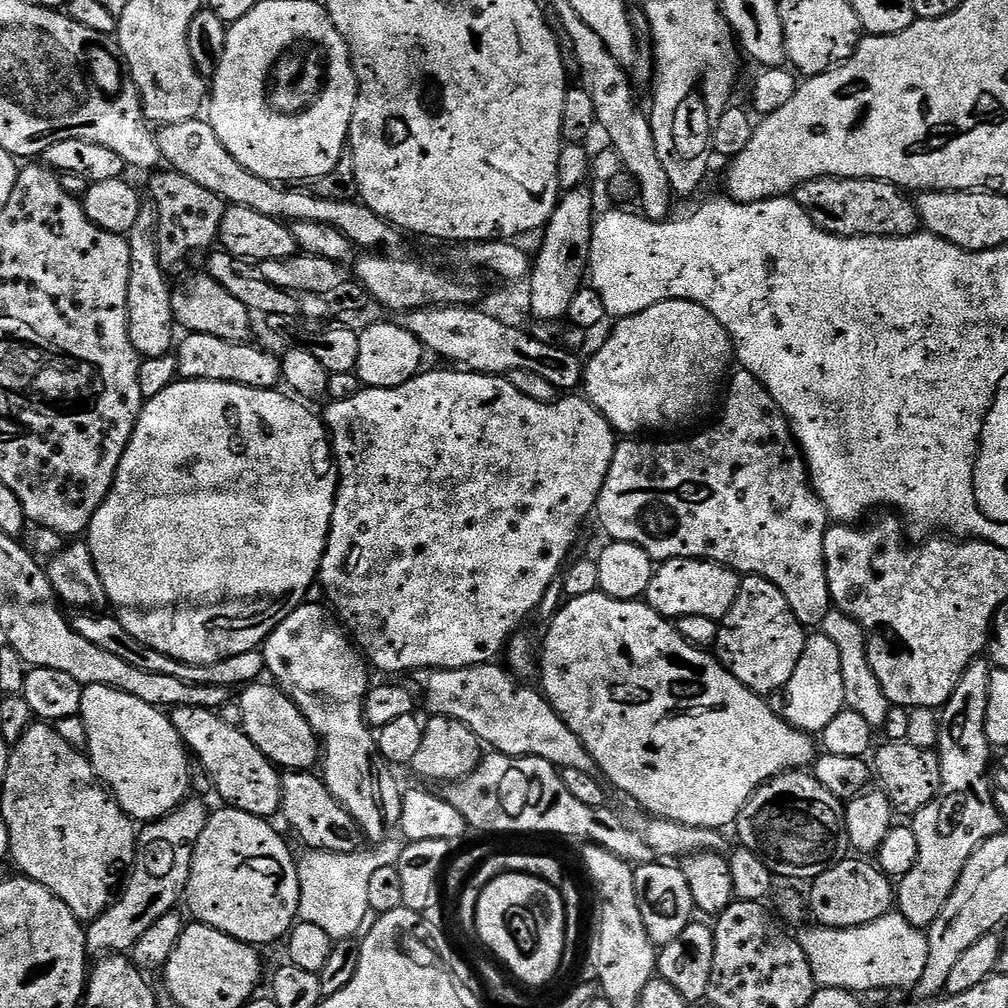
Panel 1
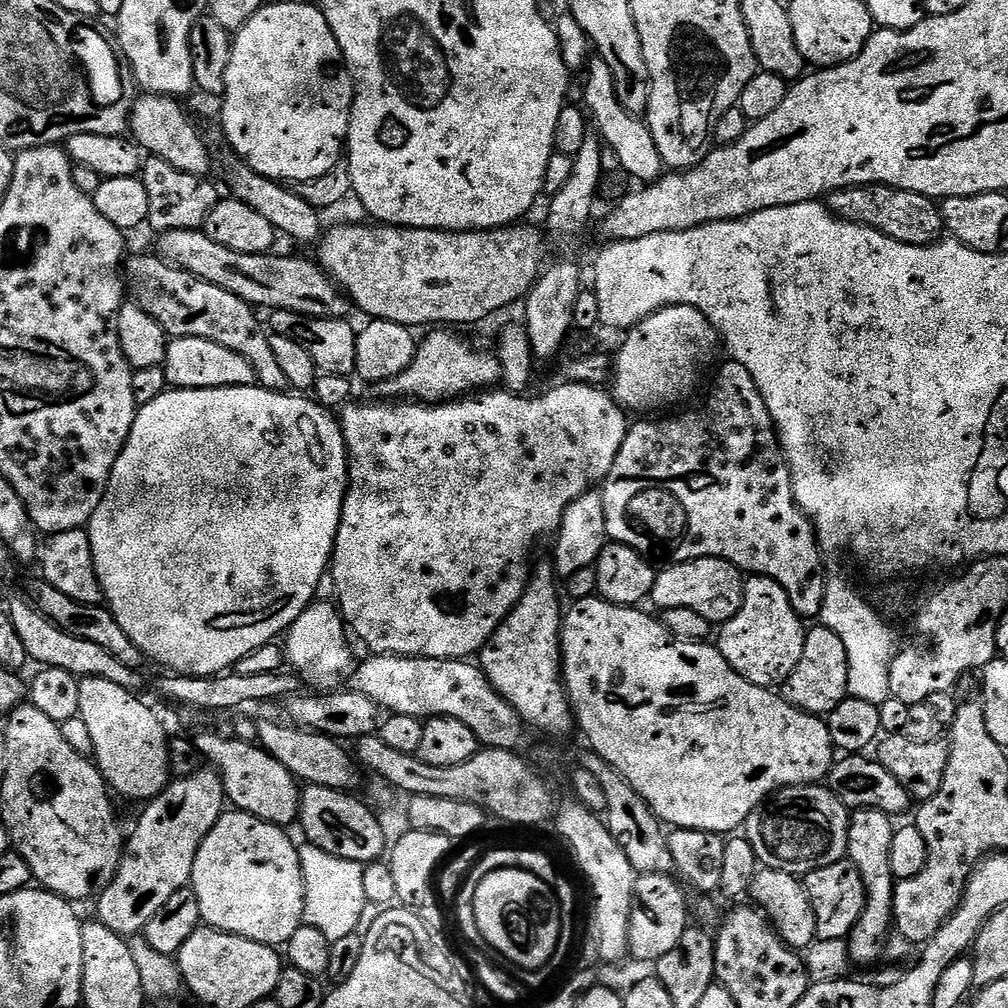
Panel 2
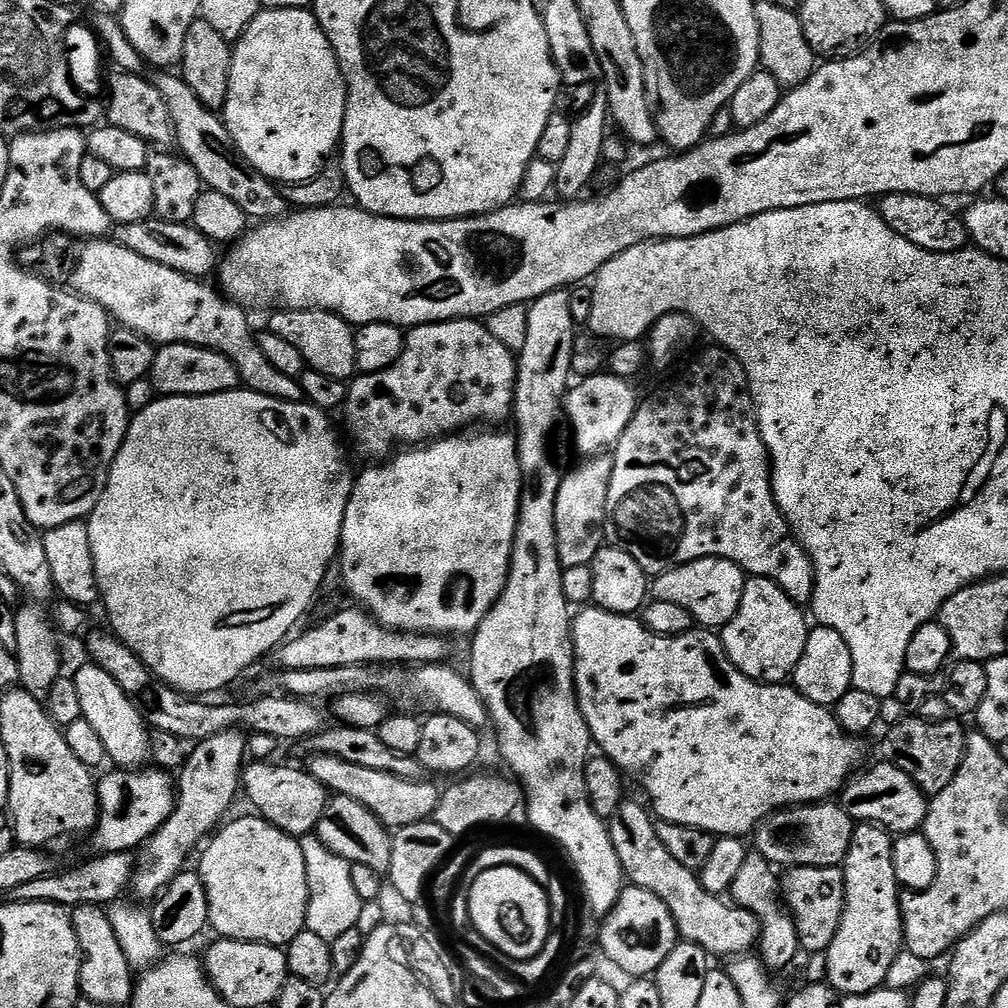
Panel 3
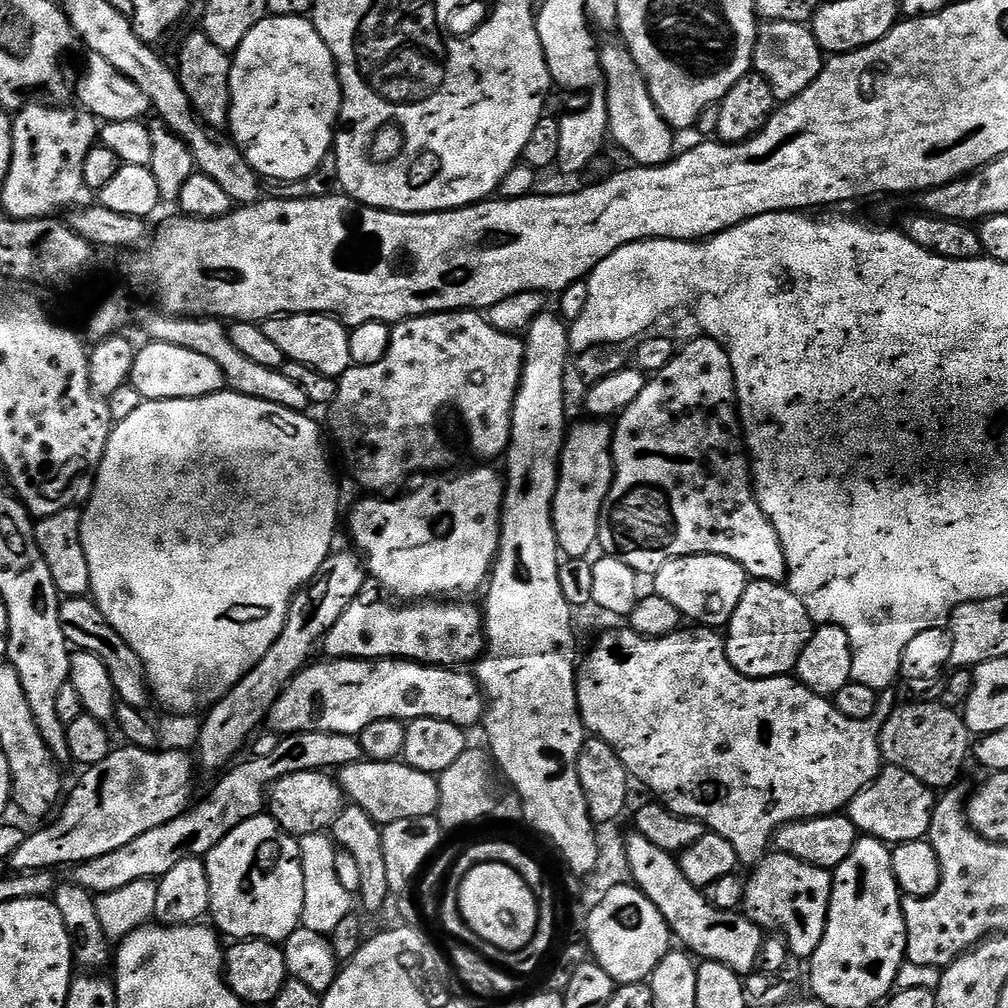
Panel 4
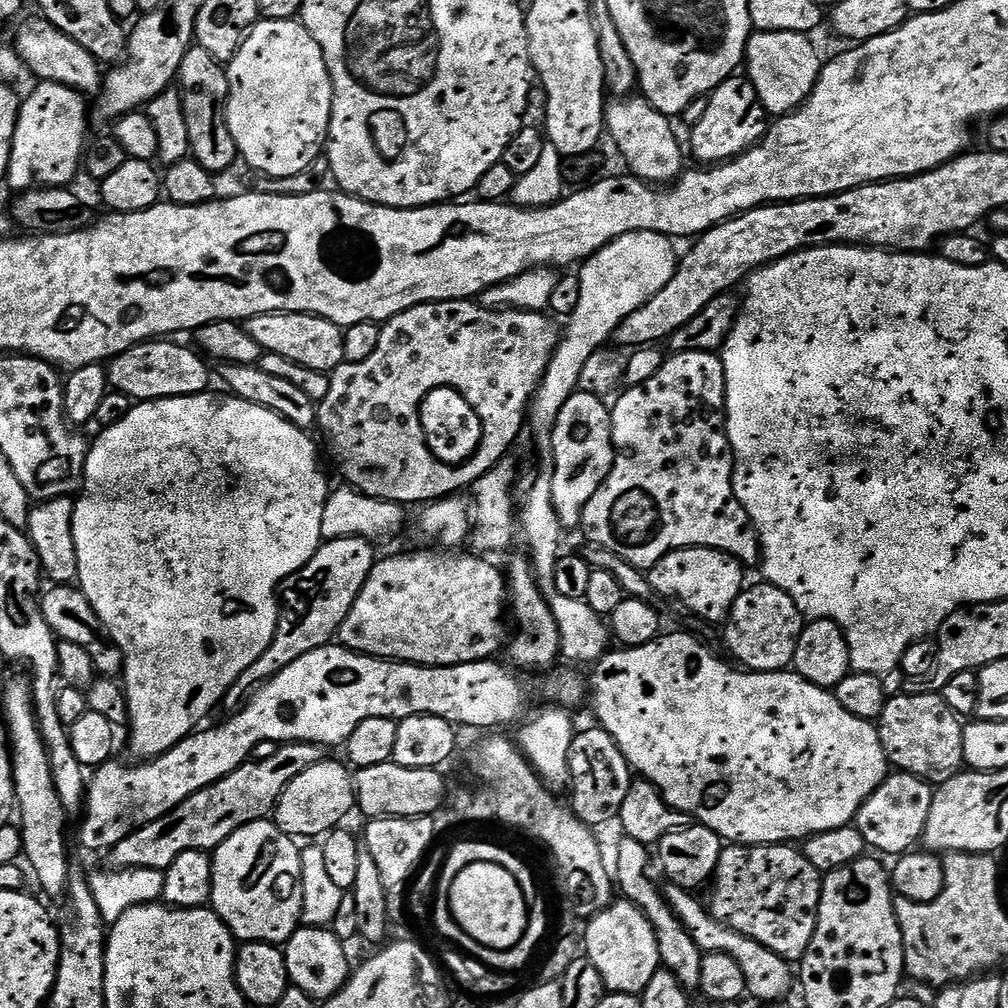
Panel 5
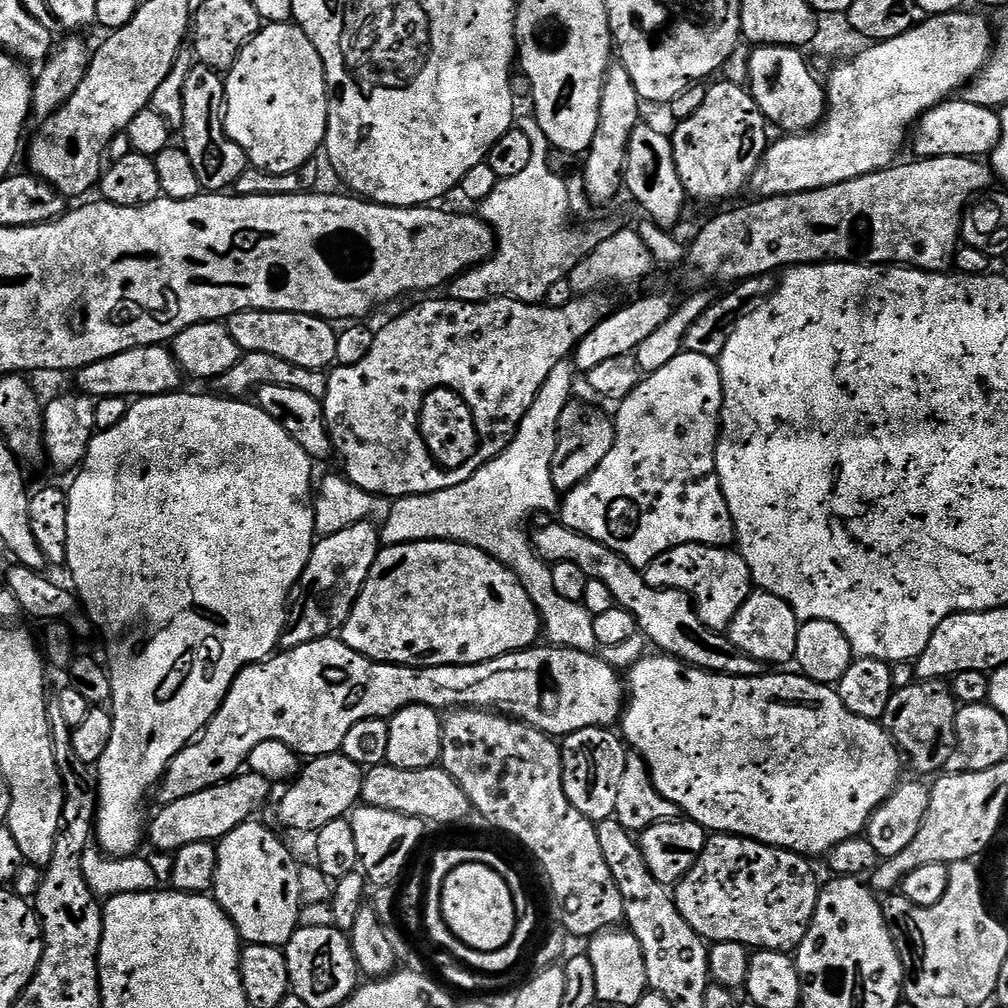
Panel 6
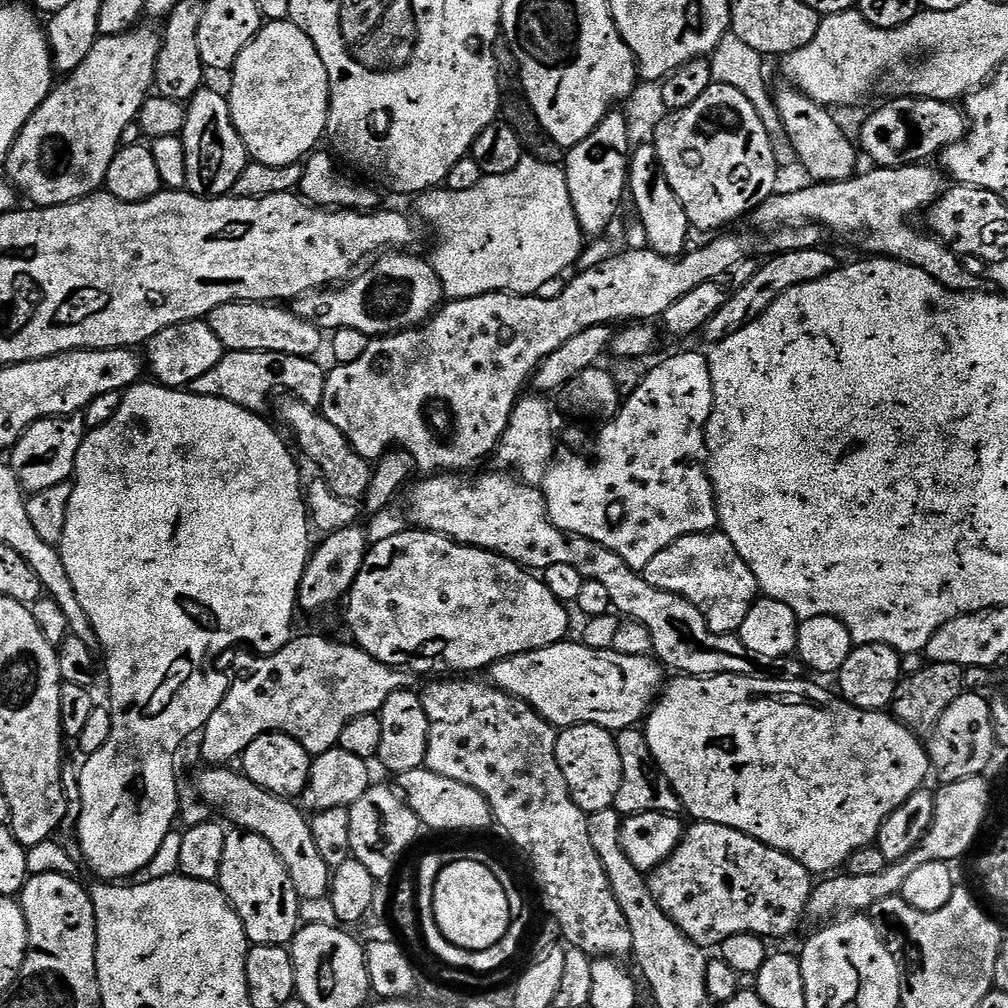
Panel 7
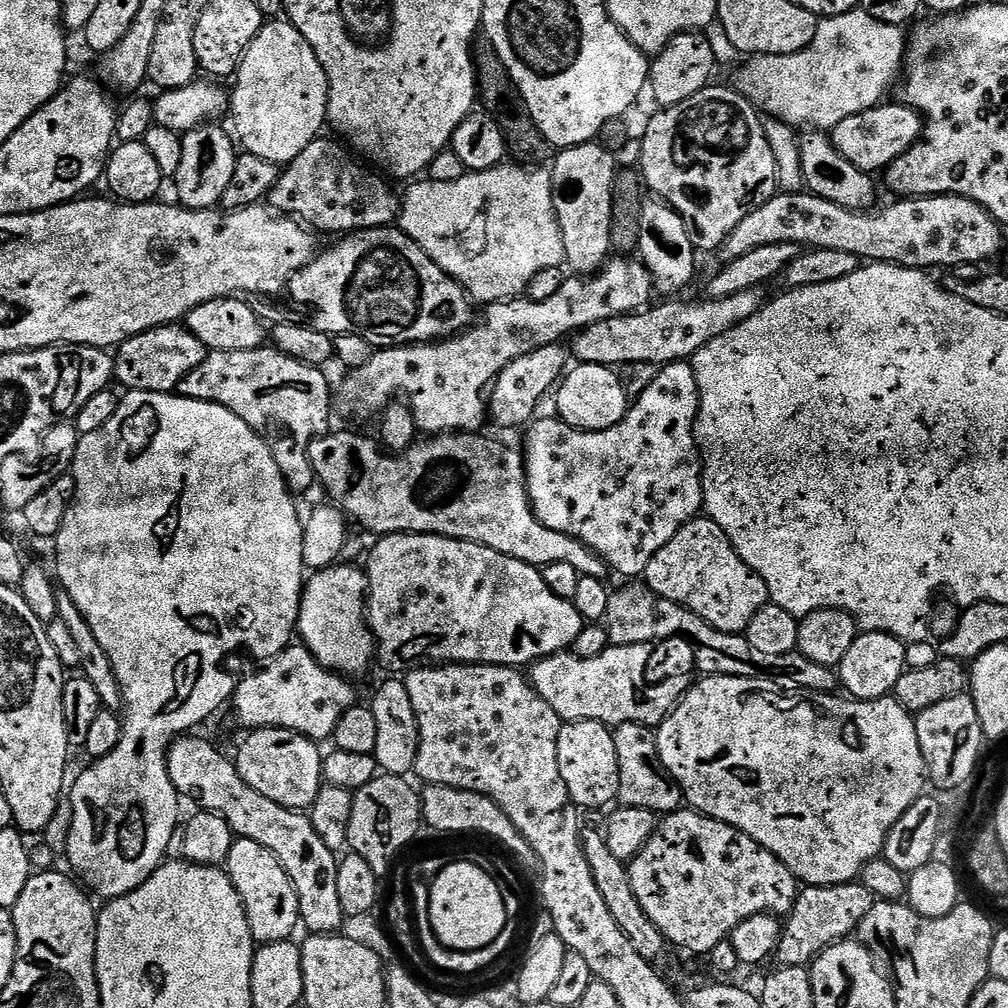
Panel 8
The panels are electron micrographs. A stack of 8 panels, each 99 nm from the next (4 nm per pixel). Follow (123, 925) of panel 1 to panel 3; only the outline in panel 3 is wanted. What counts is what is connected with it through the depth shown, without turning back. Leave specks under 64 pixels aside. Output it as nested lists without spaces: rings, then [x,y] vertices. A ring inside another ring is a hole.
[[[233,730],[214,734],[212,738],[199,741],[193,748],[196,749],[193,752],[191,749],[185,755],[184,767],[179,769],[178,779],[174,784],[176,804],[172,807],[168,821],[146,841],[139,853],[141,856],[135,857],[130,888],[133,893],[136,891],[137,901],[155,901],[166,885],[179,872],[185,871],[187,864],[184,863],[187,862],[188,855],[196,847],[199,849],[206,838],[217,831],[218,825],[229,815],[227,812],[236,800],[236,792],[238,796],[241,791],[242,769],[248,750],[248,742],[243,731]]]

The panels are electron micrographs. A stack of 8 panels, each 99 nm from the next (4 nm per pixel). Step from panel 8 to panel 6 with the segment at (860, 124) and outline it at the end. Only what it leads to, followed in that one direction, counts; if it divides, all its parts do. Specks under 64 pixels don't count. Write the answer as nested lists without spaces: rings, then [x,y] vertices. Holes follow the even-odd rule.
[[[949,98],[935,104],[920,117],[914,128],[916,153],[920,158],[929,156],[987,157],[1000,142],[1000,114],[995,108],[978,106],[966,98]]]

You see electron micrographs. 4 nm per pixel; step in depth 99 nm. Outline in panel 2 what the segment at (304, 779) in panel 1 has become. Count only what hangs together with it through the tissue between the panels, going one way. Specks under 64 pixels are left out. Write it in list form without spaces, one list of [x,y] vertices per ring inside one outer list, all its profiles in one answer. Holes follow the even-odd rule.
[[[317,784],[307,785],[301,791],[298,824],[304,827],[303,839],[307,843],[336,858],[363,865],[381,859],[390,844],[390,840],[384,837],[384,828],[379,818],[362,801],[355,800],[348,792],[339,792]]]

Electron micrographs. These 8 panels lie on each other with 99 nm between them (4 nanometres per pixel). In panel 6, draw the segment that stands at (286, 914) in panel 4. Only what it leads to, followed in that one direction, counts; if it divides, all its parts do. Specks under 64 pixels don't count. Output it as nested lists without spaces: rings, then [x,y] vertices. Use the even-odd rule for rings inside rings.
[[[256,823],[238,826],[219,841],[214,898],[234,922],[245,945],[284,946],[301,923],[301,865],[296,864],[291,850],[266,825]]]

